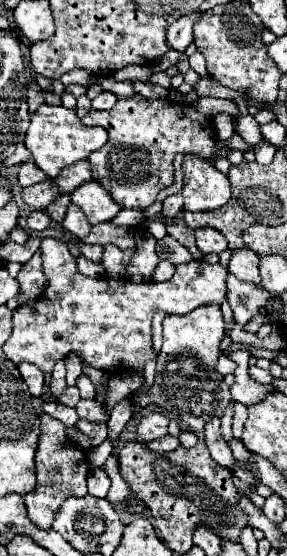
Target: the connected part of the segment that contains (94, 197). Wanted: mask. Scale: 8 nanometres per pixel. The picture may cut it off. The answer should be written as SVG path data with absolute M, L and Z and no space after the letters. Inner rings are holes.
M87 181L81 187L77 187L71 193L71 203L79 205L83 209L83 213L91 225L111 221L121 209L121 205L117 205L107 195L107 191L103 191L103 187L97 181Z

